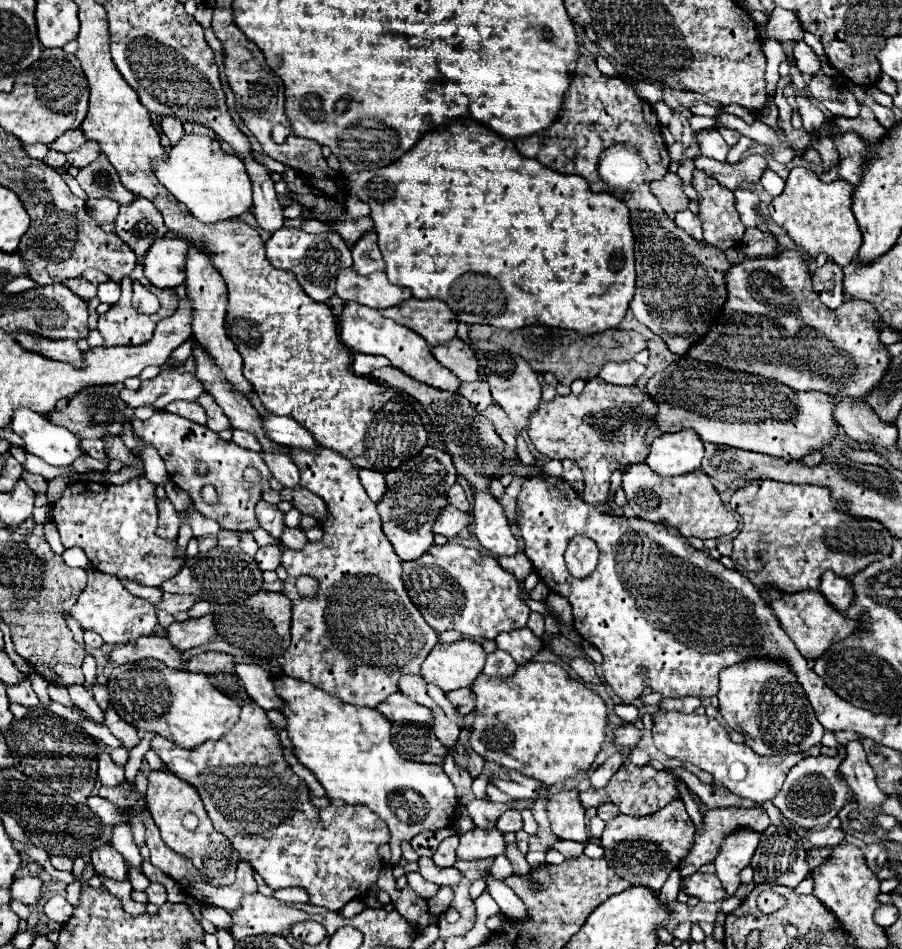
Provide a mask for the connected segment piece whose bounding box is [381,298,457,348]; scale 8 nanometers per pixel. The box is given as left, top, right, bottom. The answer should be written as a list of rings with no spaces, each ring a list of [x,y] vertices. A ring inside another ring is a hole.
[[[409,298],[397,306],[381,310],[381,314],[417,332],[431,348],[449,342],[457,334],[455,314],[443,300],[437,298]]]

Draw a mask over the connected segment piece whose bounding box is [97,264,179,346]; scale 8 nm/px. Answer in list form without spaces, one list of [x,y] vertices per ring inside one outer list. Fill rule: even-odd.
[[[137,264],[135,270],[133,270],[129,276],[125,276],[125,278],[121,280],[121,288],[123,288],[123,294],[121,294],[119,302],[113,304],[109,312],[105,312],[105,314],[99,316],[99,328],[97,328],[97,330],[103,334],[103,338],[105,338],[105,346],[131,346],[131,344],[137,346],[137,344],[145,344],[145,342],[151,340],[157,322],[163,320],[163,318],[169,318],[169,312],[171,312],[169,302],[179,302],[179,300],[177,300],[177,294],[175,294],[173,290],[161,290],[161,288],[155,288],[153,284],[149,284],[149,280],[147,280],[145,274],[143,274],[143,266],[141,266],[141,264]],[[135,280],[141,282],[145,288],[149,288],[149,290],[157,296],[161,308],[159,308],[155,314],[151,314],[151,316],[147,316],[147,314],[139,314],[139,312],[131,306],[131,302],[129,302],[129,292],[131,292],[131,284],[133,284]]]

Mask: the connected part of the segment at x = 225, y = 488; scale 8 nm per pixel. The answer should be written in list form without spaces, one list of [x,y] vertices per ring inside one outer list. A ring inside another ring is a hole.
[[[155,412],[149,420],[131,420],[133,424],[133,430],[135,434],[147,442],[149,446],[153,446],[159,456],[163,458],[165,462],[165,468],[167,468],[167,474],[171,476],[171,480],[183,490],[187,492],[193,502],[195,502],[195,508],[207,516],[207,518],[213,518],[219,522],[221,528],[225,530],[235,530],[235,532],[251,532],[255,528],[259,528],[257,524],[257,518],[255,518],[255,504],[257,500],[261,500],[261,492],[269,488],[269,478],[271,478],[271,472],[269,468],[263,464],[261,460],[261,454],[259,452],[251,452],[251,450],[245,450],[241,446],[237,446],[235,442],[225,442],[219,438],[219,434],[215,432],[209,432],[209,428],[205,426],[199,426],[191,420],[185,420],[181,416],[173,416],[173,414],[165,414],[165,412]],[[203,460],[207,462],[209,466],[209,474],[207,476],[199,476],[195,472],[197,468],[197,462]],[[247,466],[253,466],[259,470],[261,474],[261,482],[259,484],[251,484],[251,482],[245,482],[243,478],[243,470]],[[203,486],[213,486],[215,492],[217,492],[217,508],[213,510],[203,510],[203,498],[201,498],[201,488]]]

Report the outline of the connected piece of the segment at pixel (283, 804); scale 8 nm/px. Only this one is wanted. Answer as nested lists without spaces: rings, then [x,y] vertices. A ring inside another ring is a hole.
[[[255,702],[243,704],[239,722],[219,740],[207,740],[205,744],[199,744],[191,750],[181,748],[161,736],[155,736],[149,744],[151,750],[155,750],[157,756],[165,762],[169,772],[199,792],[213,826],[231,840],[233,848],[239,850],[241,860],[249,862],[269,888],[303,888],[309,894],[311,904],[339,912],[349,900],[363,898],[377,882],[377,876],[383,868],[383,860],[379,858],[377,848],[389,842],[387,824],[365,806],[345,804],[317,810],[309,800],[305,782],[285,762],[279,736],[269,726],[265,710]]]

